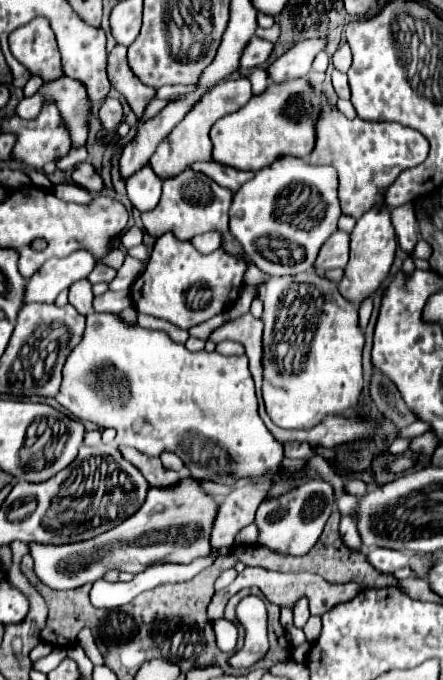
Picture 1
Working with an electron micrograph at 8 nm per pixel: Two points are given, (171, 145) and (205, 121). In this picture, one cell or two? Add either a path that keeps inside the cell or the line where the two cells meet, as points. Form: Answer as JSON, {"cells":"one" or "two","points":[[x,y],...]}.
{"cells":"one","points":[[190,139]]}

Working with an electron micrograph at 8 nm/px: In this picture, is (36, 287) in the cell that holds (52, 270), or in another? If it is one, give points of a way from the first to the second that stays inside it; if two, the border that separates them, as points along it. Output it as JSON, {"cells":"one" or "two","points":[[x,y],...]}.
{"cells":"one","points":[[46,280]]}

